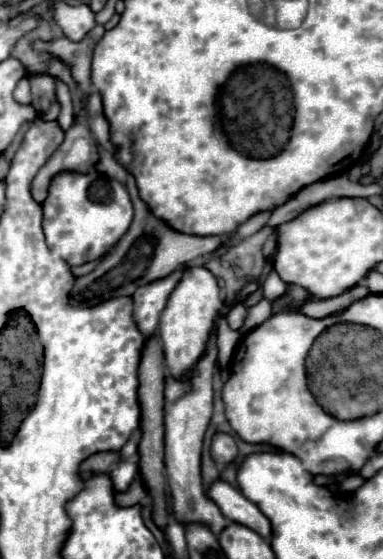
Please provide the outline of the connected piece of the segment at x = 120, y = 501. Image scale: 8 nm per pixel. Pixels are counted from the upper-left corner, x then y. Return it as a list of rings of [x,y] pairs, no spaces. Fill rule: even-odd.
[[[135,477],[135,481],[129,485],[127,491],[123,493],[117,493],[115,495],[115,501],[117,505],[121,507],[129,507],[129,505],[135,505],[135,503],[141,503],[147,499],[147,489],[143,489],[143,483]]]

